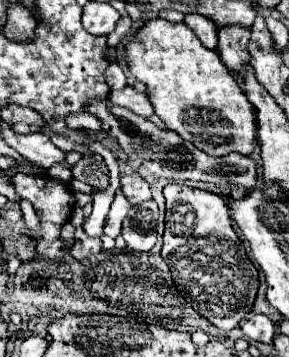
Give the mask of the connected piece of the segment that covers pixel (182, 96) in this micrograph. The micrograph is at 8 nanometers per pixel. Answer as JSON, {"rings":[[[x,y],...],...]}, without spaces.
{"rings":[[[165,19],[147,21],[127,43],[127,61],[133,77],[147,85],[149,101],[167,129],[179,133],[185,141],[191,141],[193,145],[197,145],[197,149],[213,157],[223,157],[233,151],[241,155],[253,153],[257,145],[257,121],[253,105],[245,97],[231,71],[223,65],[221,57],[201,45],[197,35],[185,23],[169,23]]]}

